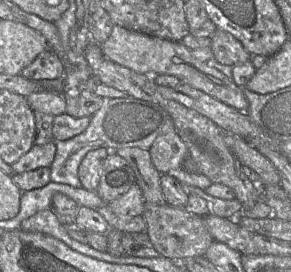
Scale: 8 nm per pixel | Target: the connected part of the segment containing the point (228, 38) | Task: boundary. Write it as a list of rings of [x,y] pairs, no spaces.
[[[217,29],[210,40],[214,59],[222,65],[235,66],[252,58],[242,43],[228,32]]]

